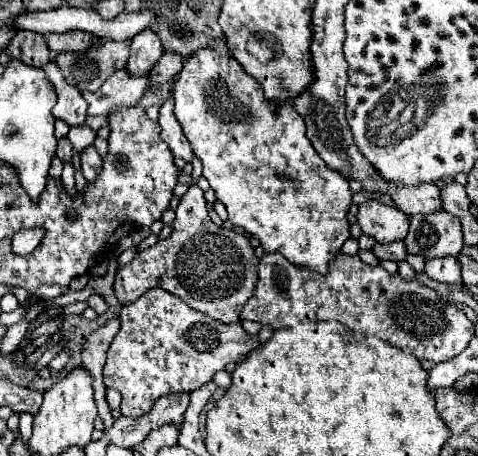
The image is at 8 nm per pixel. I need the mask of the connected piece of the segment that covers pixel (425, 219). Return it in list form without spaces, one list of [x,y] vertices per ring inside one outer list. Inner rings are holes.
[[[440,210],[434,214],[410,216],[410,230],[404,238],[408,254],[430,258],[460,256],[462,252],[462,226],[458,218]]]

